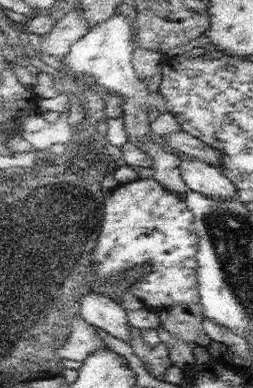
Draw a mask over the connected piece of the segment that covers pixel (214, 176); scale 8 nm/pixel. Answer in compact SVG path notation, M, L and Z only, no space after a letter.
M196 158L192 160L181 160L179 168L185 185L191 191L202 193L206 197L212 197L216 201L232 201L237 196L236 185L222 173L221 168L214 167Z

